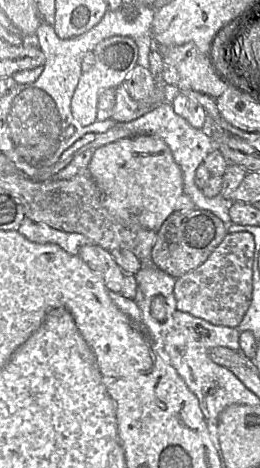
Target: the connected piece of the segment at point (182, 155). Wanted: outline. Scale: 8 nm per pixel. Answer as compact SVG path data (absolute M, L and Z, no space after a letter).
M169 101L163 102L157 108L130 122L116 123L111 118L108 118L105 120L97 119L88 126L83 126L82 124L80 126L83 131L88 133L101 134L113 128L116 124L121 124L121 126L130 130L135 136L150 135L163 139L171 149L174 160L182 170L184 194L191 198L197 208L212 212L225 223L232 223L229 209L235 201L227 200L221 194L208 198L204 196L201 189L195 184L196 169L203 163L203 160L209 153L218 150L218 144L204 131L193 128L185 119L177 115Z

